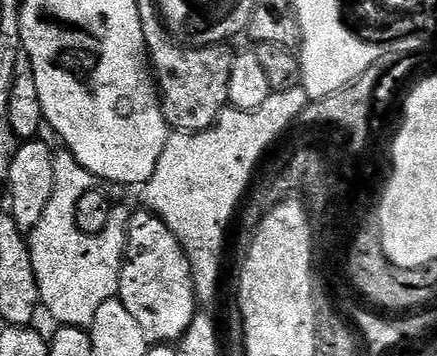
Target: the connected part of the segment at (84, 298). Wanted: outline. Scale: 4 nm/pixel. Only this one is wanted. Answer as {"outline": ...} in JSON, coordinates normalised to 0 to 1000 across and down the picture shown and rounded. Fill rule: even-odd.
{"outline":[[[156,421],[126,427],[126,520],[121,556],[103,579],[94,624],[66,654],[76,758],[85,770],[85,803],[96,862],[135,916],[206,924],[222,871],[240,848],[265,840],[281,725],[291,702],[288,660],[215,663],[188,652],[176,635],[176,567],[185,545],[220,525],[220,497]]]}

